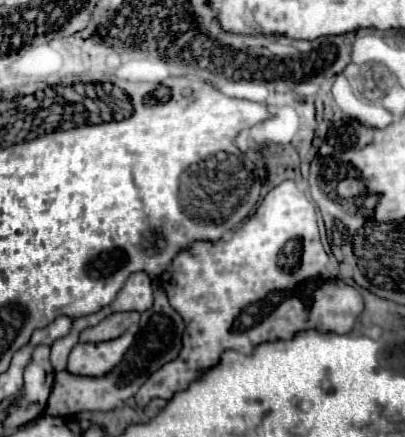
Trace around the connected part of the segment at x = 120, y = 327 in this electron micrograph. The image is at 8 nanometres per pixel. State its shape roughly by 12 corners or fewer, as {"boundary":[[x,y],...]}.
{"boundary":[[114,313],[80,333],[82,343],[120,337],[140,313]]}

